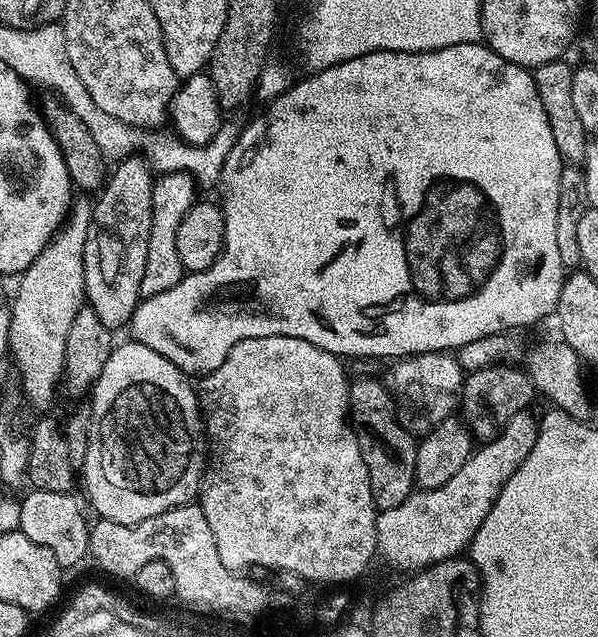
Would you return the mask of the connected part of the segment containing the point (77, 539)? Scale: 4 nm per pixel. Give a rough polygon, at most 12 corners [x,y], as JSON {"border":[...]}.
{"border":[[31,489],[18,529],[59,566],[92,549],[87,511],[73,493]]}

